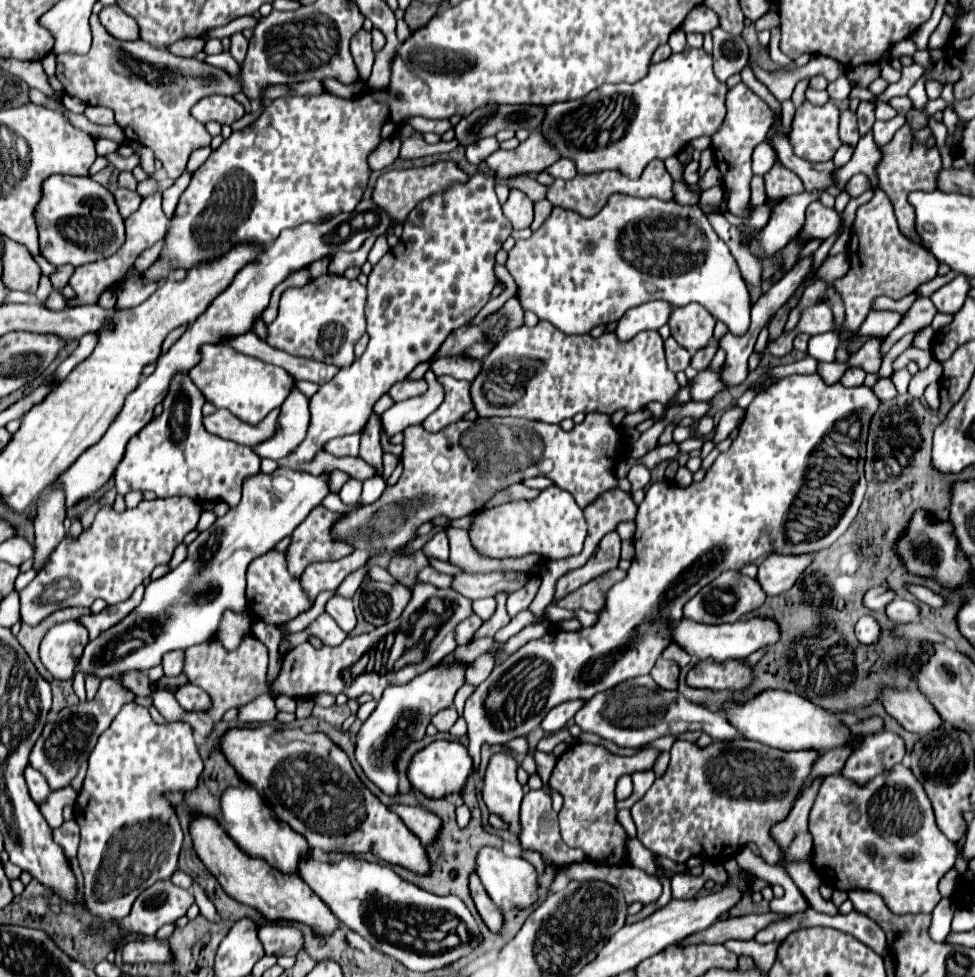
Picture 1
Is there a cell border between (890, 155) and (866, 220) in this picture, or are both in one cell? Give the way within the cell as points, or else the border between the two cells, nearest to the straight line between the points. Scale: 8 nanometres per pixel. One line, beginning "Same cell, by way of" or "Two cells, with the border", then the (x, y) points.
Two cells, with the border (880, 145), (881, 157), (875, 168), (878, 187), (889, 197), (891, 204), (893, 204), (899, 230), (911, 242), (922, 245)

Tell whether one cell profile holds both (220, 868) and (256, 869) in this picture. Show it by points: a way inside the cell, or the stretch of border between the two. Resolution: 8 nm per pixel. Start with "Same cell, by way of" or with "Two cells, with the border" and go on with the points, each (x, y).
Same cell, by way of (238, 866)

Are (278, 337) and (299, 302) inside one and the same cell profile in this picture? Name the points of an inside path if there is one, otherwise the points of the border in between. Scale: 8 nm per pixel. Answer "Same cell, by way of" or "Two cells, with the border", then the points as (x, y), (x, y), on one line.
Same cell, by way of (287, 320)

